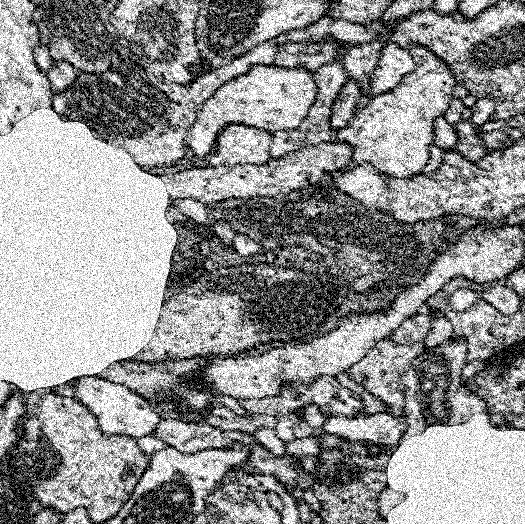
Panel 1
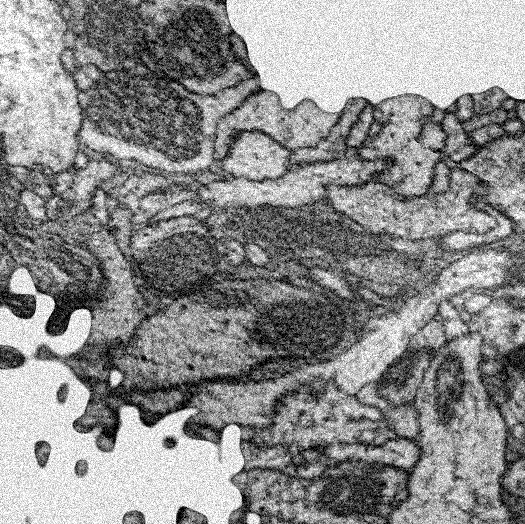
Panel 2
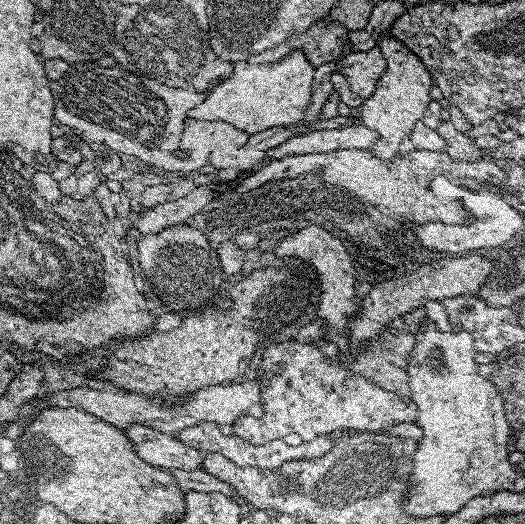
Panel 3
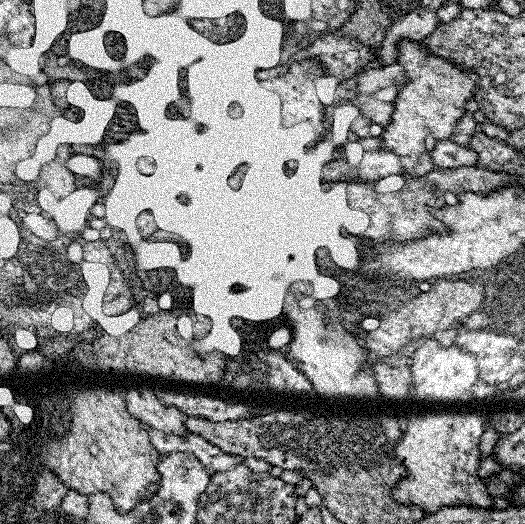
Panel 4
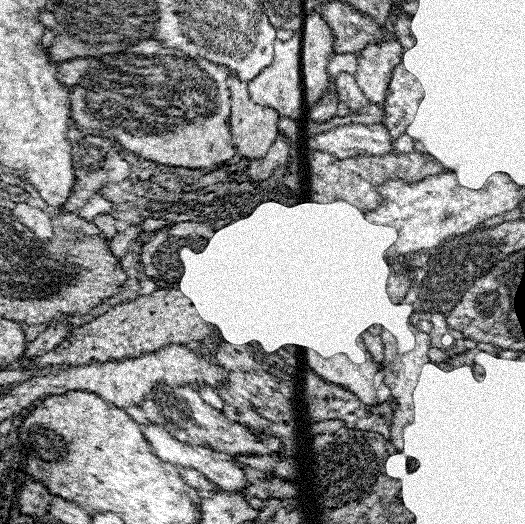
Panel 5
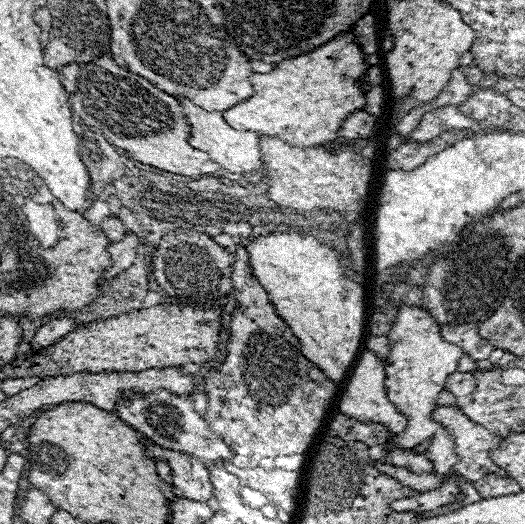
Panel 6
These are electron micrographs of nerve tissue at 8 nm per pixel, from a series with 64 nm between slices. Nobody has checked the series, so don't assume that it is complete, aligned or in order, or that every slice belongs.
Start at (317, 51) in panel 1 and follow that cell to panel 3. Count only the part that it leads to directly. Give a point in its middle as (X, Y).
(324, 42)

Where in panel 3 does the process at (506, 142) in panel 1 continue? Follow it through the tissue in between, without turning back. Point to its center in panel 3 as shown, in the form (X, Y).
(488, 143)

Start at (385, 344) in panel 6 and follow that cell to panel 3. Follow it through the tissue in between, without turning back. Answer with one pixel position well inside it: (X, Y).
(386, 364)

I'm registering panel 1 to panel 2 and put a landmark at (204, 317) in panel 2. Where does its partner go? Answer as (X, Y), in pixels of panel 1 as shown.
(198, 305)

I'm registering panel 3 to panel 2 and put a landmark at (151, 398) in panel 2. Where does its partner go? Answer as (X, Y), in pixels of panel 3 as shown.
(162, 402)

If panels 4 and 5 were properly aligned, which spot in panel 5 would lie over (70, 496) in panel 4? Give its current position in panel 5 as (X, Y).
(58, 507)

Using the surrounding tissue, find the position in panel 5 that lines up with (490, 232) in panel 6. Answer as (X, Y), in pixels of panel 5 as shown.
(468, 243)

